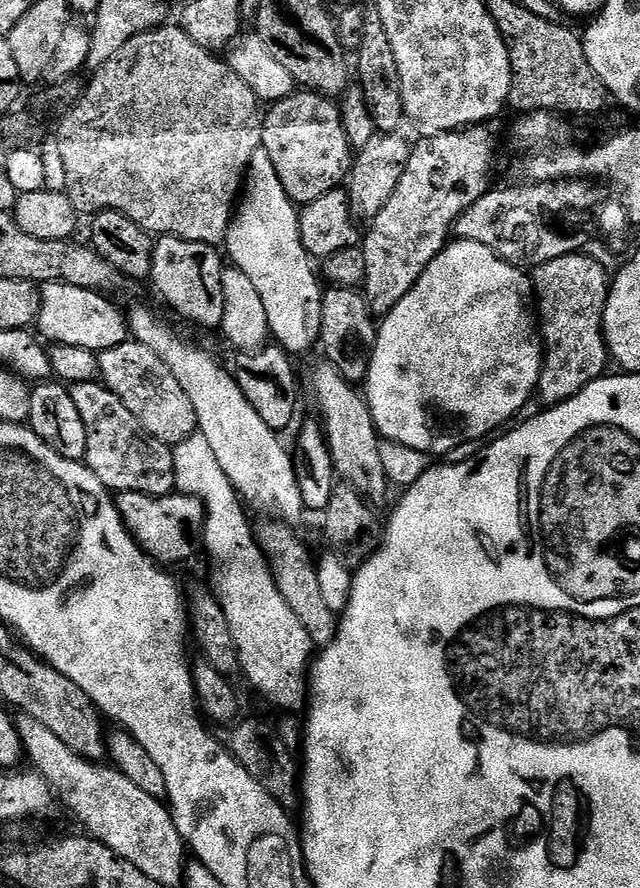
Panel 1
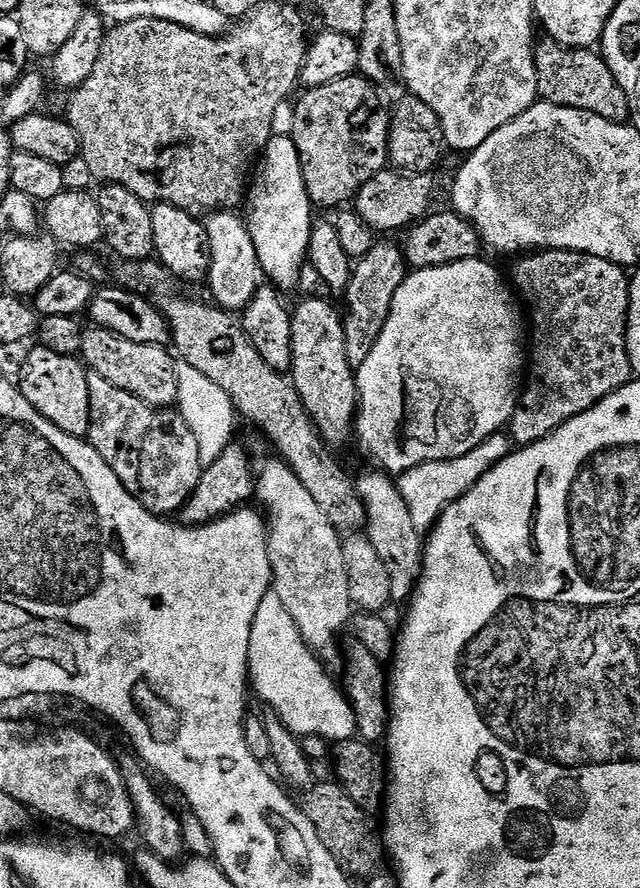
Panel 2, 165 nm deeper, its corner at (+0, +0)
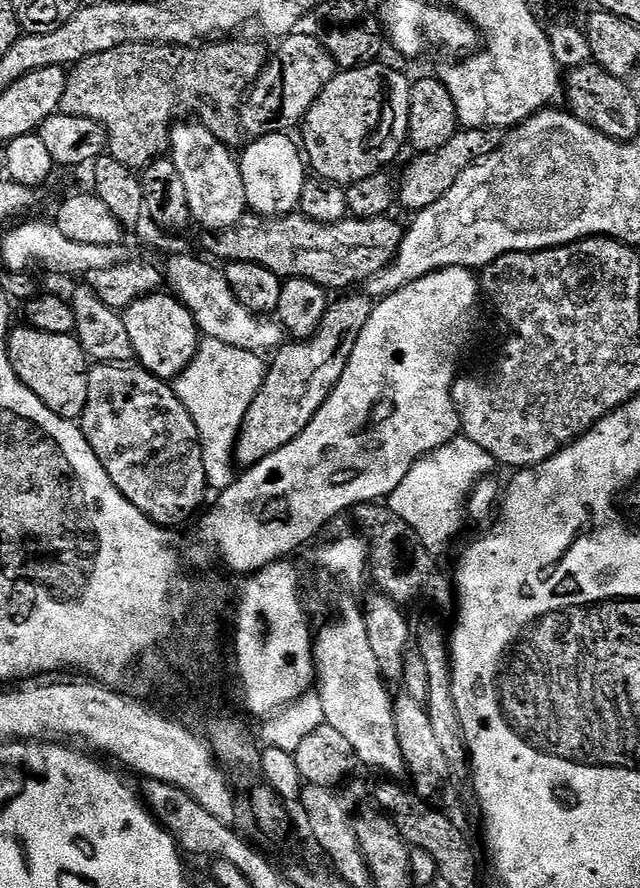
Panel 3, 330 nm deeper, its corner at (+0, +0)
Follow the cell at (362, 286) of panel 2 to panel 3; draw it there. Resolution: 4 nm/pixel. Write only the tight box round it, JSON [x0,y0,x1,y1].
[234,294,374,469]

